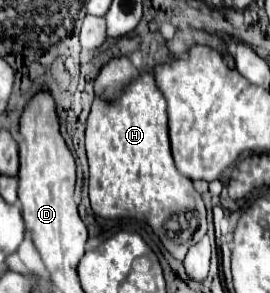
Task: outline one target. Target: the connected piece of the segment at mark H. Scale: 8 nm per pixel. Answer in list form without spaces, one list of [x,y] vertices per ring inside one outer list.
[[[141,73],[113,99],[95,95],[85,137],[91,209],[105,219],[129,217],[149,223],[165,249],[177,261],[183,261],[189,247],[207,233],[207,211],[193,181],[181,175],[173,163],[167,135],[167,101],[155,77]]]

